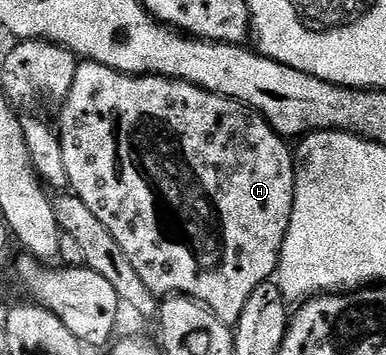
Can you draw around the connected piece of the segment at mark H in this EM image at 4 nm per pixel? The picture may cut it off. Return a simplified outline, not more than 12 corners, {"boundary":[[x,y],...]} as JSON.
{"boundary":[[77,63],[68,188],[158,298],[235,326],[275,277],[289,141]]}

